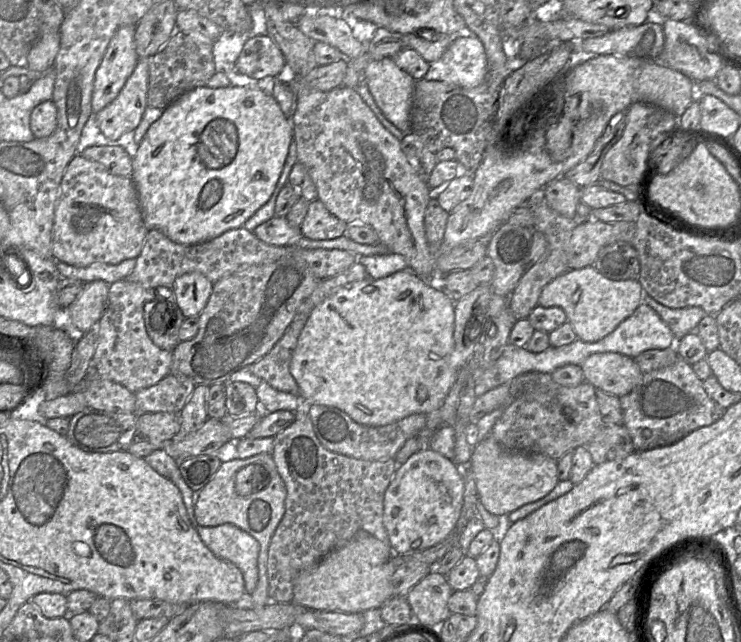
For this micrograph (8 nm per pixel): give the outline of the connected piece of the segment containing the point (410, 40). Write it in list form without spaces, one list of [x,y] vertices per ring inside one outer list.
[[[431,29],[403,34],[404,48],[415,50],[427,62],[438,60],[451,44],[453,37]]]

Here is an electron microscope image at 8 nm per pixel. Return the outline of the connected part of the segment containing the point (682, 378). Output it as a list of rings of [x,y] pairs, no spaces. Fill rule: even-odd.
[[[678,358],[668,367],[644,373],[638,385],[631,392],[620,397],[623,412],[623,426],[627,429],[635,451],[646,451],[677,442],[692,431],[709,426],[719,420],[725,413],[725,408],[711,399],[701,381],[692,369],[692,365]]]

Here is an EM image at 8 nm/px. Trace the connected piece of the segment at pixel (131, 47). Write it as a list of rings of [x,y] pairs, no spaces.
[[[127,25],[120,27],[111,38],[95,73],[92,114],[110,104],[132,74],[138,62],[134,34],[135,26]]]

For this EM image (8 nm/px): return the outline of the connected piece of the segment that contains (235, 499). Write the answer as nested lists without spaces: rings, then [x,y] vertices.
[[[258,454],[257,483],[255,491],[242,497],[235,491],[235,475],[245,466],[251,465],[251,457],[231,458],[223,461],[212,479],[194,496],[195,517],[201,526],[215,527],[230,523],[254,537],[259,543],[258,582],[252,594],[247,595],[247,605],[260,608],[270,601],[268,596],[267,559],[271,538],[285,513],[286,486],[281,478],[272,454]]]

